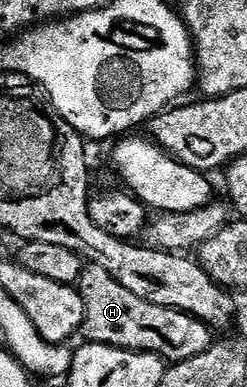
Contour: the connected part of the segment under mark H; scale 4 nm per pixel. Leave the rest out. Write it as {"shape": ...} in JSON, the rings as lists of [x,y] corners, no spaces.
{"shape":[[[85,265],[80,274],[78,289],[84,301],[83,333],[89,342],[101,342],[107,346],[117,346],[123,350],[141,350],[147,354],[157,354],[169,363],[181,362],[190,356],[198,356],[213,345],[213,331],[182,310],[169,306],[150,304],[142,296],[134,296],[127,288],[122,288],[106,268]]]}

